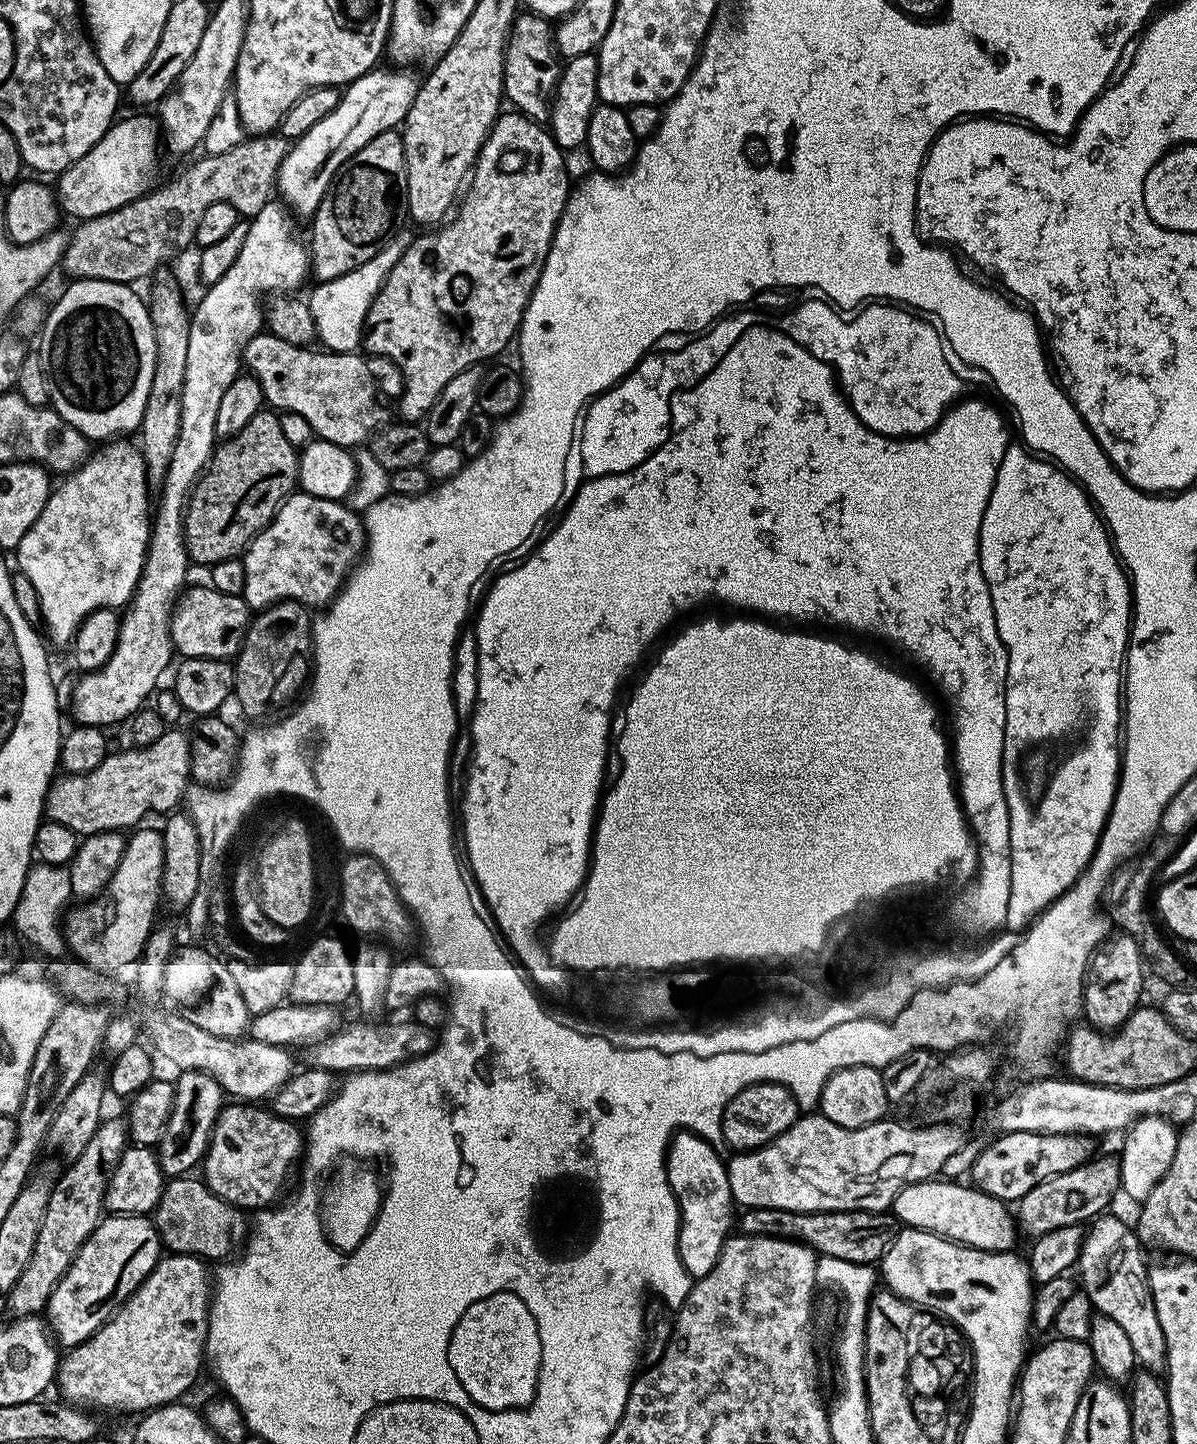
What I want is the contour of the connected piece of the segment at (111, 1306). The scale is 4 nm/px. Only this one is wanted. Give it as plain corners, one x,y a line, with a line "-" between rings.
105,1215
49,1296
46,1323
59,1347
71,1350
87,1342
138,1286
142,1286
161,1255
160,1235
147,1215

